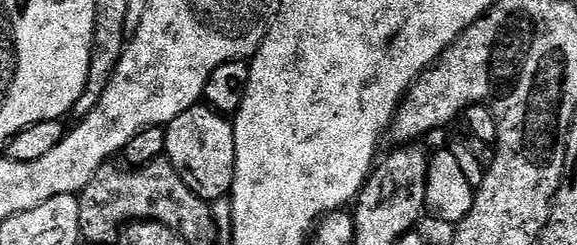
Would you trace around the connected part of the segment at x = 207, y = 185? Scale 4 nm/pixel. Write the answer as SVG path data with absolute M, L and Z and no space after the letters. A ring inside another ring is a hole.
M200 104L181 112L181 116L167 123L165 129L165 157L173 164L177 176L181 176L192 192L209 204L228 197L237 164L234 121L206 104Z

